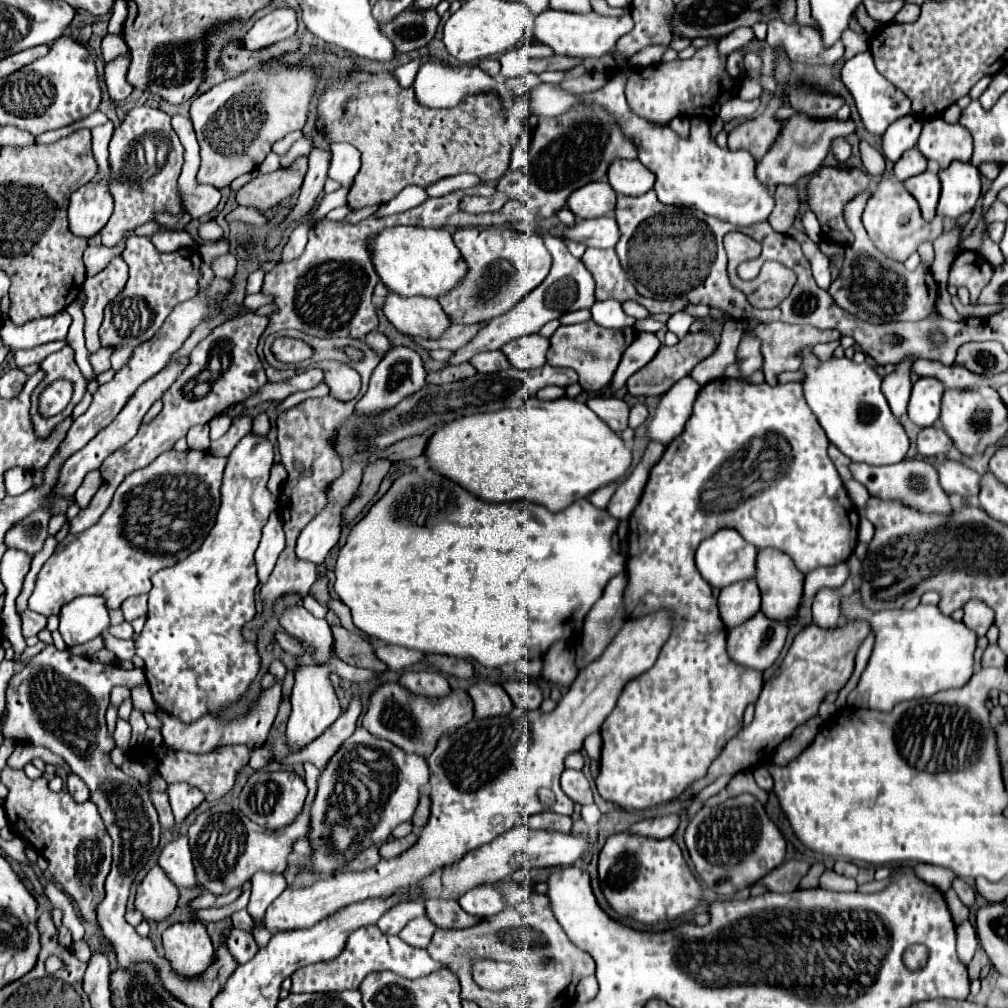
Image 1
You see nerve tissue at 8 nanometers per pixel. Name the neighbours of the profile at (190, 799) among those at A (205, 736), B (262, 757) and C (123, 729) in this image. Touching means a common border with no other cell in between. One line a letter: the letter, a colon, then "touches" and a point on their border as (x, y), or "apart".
A: apart
B: apart
C: apart

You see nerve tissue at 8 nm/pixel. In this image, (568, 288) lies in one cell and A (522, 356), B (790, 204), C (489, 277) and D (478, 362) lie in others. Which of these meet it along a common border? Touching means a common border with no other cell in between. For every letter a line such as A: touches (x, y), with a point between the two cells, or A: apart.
A: touches (518, 338)
B: apart
C: touches (536, 286)
D: touches (482, 352)

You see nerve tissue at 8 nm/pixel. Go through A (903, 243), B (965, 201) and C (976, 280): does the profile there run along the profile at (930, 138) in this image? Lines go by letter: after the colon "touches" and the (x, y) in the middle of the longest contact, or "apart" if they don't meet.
A: apart
B: touches (952, 162)
C: apart

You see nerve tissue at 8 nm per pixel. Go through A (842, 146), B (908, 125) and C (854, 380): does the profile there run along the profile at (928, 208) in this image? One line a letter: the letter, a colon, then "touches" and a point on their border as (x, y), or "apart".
A: apart
B: apart
C: apart

